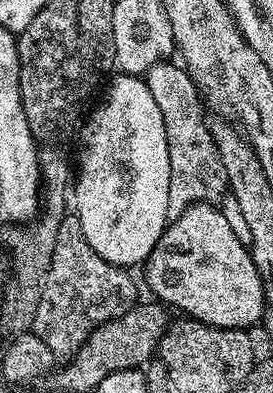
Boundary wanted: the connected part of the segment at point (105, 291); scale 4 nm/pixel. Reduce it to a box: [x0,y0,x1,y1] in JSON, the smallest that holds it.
[34,214,139,358]

